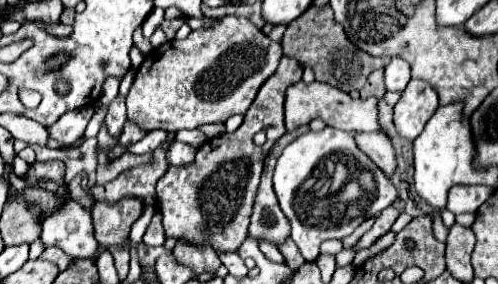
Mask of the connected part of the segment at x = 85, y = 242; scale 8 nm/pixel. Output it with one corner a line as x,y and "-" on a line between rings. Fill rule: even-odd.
38,179
36,182
38,187
44,187
44,191
50,191
54,193
56,197
62,197
60,205
56,207
56,211
44,219
44,225
42,225
42,235
40,239
46,243
46,245
58,245
60,249
64,249
64,253
76,257
76,259
88,259
88,257
94,257
98,255
98,243
94,239
94,229
92,229
92,219
90,219
90,211
84,209
82,205
78,205
70,195
68,191
64,191
66,187
62,185
56,185
54,181
42,181
-
64,193
64,195
62,195

